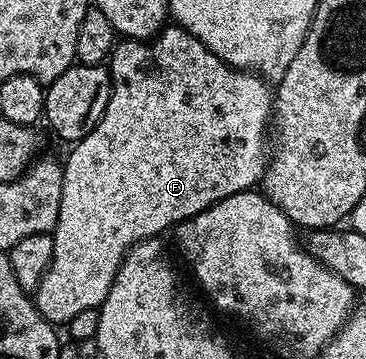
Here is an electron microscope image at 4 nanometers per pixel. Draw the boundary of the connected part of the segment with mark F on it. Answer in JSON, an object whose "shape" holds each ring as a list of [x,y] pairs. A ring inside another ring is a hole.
{"shape":[[[166,26],[153,37],[152,40],[122,39],[113,49],[113,55],[107,61],[109,76],[113,80],[113,89],[107,102],[107,110],[103,110],[103,118],[82,140],[76,141],[69,152],[69,157],[63,160],[63,198],[59,202],[59,218],[51,233],[53,238],[53,261],[43,274],[35,293],[37,308],[54,326],[65,326],[79,310],[100,309],[101,303],[107,298],[111,290],[111,282],[115,282],[115,274],[128,254],[130,248],[141,240],[151,240],[160,237],[160,232],[172,229],[184,220],[192,220],[203,210],[210,208],[215,202],[227,198],[231,194],[248,192],[256,189],[264,179],[267,167],[267,144],[265,148],[265,133],[271,130],[273,118],[274,93],[270,85],[256,72],[247,72],[239,68],[232,68],[223,62],[195,34],[185,28]]]}

